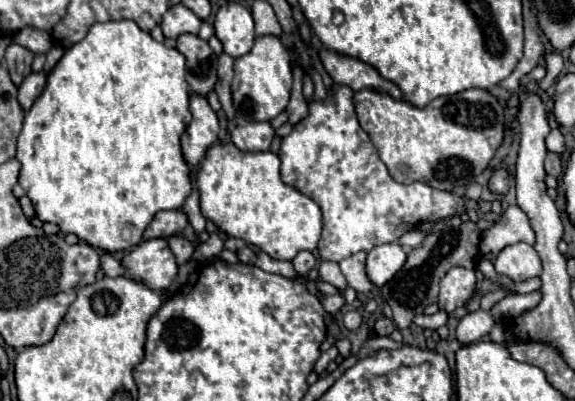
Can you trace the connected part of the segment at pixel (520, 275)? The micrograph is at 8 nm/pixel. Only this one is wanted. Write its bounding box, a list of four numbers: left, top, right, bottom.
[493,243,541,281]

